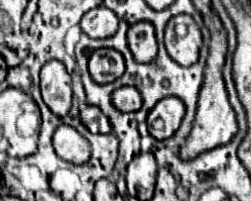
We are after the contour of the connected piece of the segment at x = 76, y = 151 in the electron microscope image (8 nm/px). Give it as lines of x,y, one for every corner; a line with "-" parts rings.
66,124
58,126
58,130
54,132
54,150
62,160
72,164
84,164
90,158
88,140
78,130

